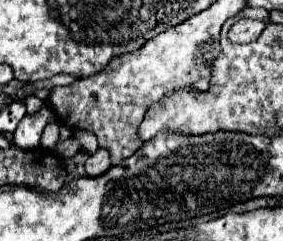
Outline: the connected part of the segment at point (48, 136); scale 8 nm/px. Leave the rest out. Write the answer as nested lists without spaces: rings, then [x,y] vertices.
[[[52,122],[49,123],[42,134],[41,137],[41,146],[45,148],[52,148],[56,145],[59,139],[59,123]]]

